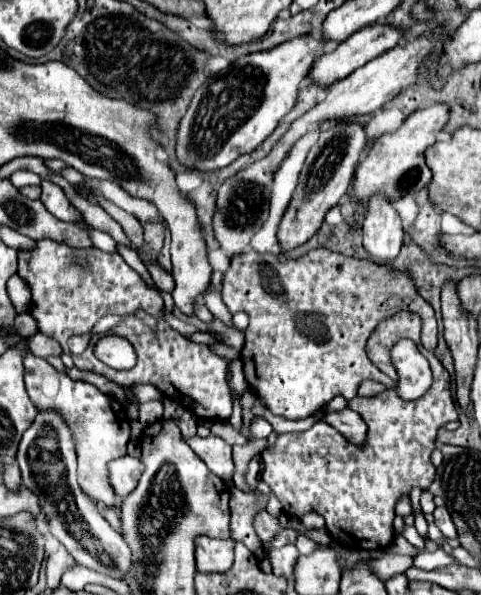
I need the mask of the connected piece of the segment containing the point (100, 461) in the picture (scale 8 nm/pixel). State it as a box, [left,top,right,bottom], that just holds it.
[24,355,128,509]

